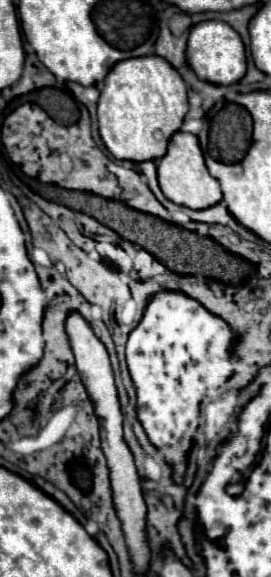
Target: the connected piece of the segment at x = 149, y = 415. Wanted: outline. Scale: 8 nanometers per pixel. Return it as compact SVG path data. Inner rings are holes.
M160 292L160 294L156 294L156 296L148 302L148 306L146 306L142 322L136 326L136 330L132 330L132 334L130 334L130 338L128 338L128 344L126 344L126 362L128 362L128 364L134 364L134 372L130 372L130 376L132 376L134 386L136 386L136 392L138 392L138 420L142 422L142 426L144 426L144 430L146 430L150 442L152 442L160 452L164 452L166 460L174 466L174 478L176 478L178 482L180 482L182 476L184 476L184 470L186 470L186 454L188 454L188 450L192 448L192 438L194 438L194 432L196 432L196 428L198 428L198 406L200 406L200 402L202 402L206 396L218 394L218 388L234 374L234 362L232 362L232 358L230 358L230 346L232 346L234 342L236 342L236 336L234 336L234 332L228 328L228 324L226 324L222 318L210 314L210 312L208 312L204 306L200 306L196 300L192 300L192 298L188 298L188 296L180 294L180 292Z

